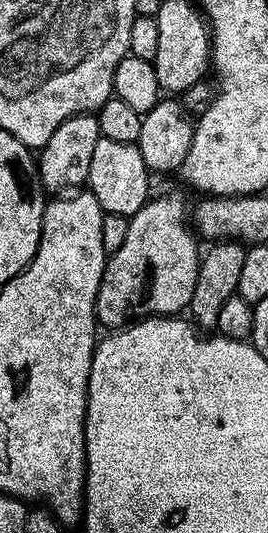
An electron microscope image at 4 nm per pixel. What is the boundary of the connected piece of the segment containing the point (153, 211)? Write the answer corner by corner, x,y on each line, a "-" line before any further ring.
178,194
151,197
129,217
124,244
109,255
94,313
106,328
121,328
143,318
178,316
189,307
200,261
199,239
188,221
188,204

